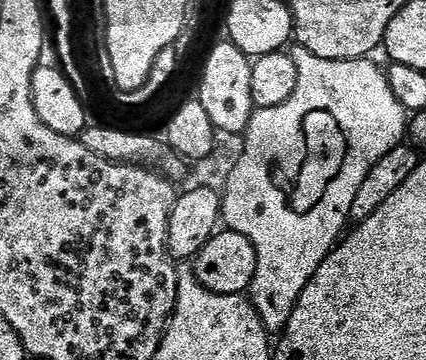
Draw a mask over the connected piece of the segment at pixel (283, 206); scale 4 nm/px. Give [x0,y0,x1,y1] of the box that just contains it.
[221,46,409,334]

